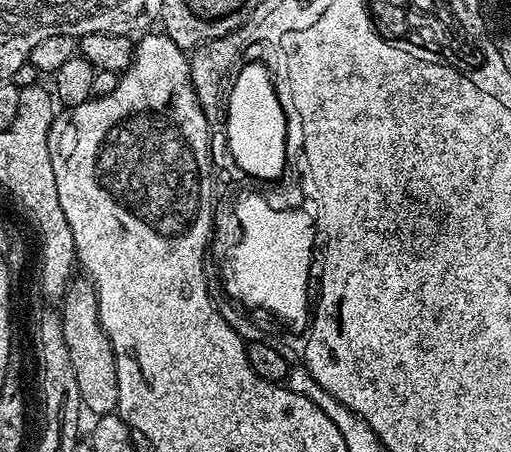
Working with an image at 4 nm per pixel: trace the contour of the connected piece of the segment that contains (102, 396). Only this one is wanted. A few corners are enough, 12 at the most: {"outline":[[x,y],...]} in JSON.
{"outline":[[72,280],[61,298],[83,409],[119,407],[117,363],[95,286]]}

